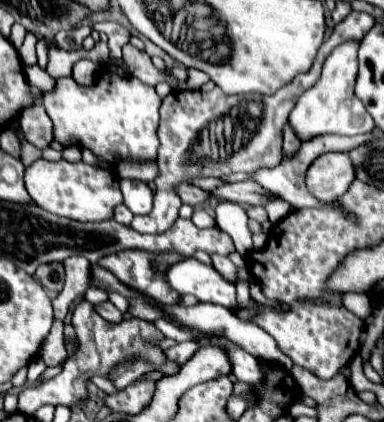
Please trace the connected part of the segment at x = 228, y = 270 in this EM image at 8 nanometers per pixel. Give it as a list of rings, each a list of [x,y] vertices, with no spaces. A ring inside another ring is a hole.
[[[215,254],[215,256],[211,256],[211,260],[213,260],[213,266],[221,272],[221,276],[225,276],[225,278],[231,280],[231,282],[235,282],[235,272],[237,272],[237,268],[233,266],[233,262],[231,262],[227,256]]]

